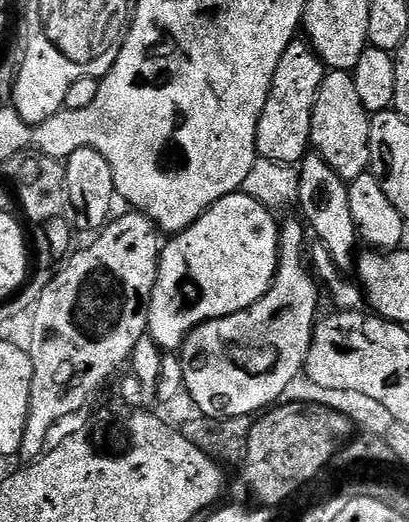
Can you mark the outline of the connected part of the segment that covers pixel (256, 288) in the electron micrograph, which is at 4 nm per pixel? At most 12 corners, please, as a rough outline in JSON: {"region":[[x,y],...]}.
{"region":[[232,192],[163,245],[147,329],[175,353],[272,289],[282,239]]}

